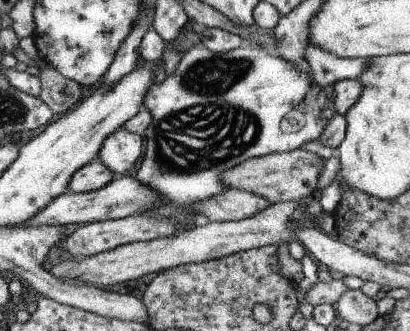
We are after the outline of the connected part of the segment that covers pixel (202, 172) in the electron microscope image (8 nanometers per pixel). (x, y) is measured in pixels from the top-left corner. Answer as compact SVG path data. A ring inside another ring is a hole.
M247 42L224 53L209 52L197 43L183 53L173 72L165 75L162 82L153 81L146 88L142 108L149 112L150 123L144 132L145 150L136 179L156 190L160 196L162 204L156 205L150 215L175 217L183 226L202 223L200 216L192 212L192 204L227 189L220 181L220 172L248 158L299 149L307 140L318 139L325 123L335 114L332 86L320 89L306 73L291 68L291 63ZM185 136L197 142L177 142Z

